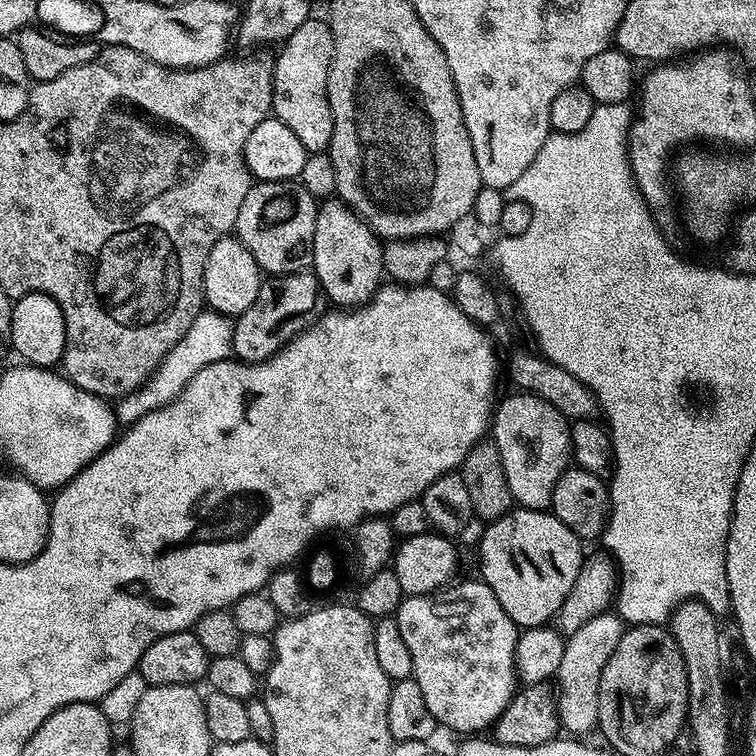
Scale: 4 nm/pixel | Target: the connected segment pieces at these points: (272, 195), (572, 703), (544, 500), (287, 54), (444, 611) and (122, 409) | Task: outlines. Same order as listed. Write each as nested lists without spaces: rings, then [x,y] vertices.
[[[261,180],[253,183],[242,202],[242,210],[238,210],[234,235],[254,254],[261,273],[269,277],[311,269],[317,207],[317,197],[311,196],[299,182]]]
[[[607,610],[590,618],[584,626],[575,630],[564,641],[562,666],[558,673],[557,708],[560,711],[560,727],[565,733],[580,734],[588,732],[598,724],[598,686],[602,678],[602,670],[606,662],[610,662],[610,654],[614,654],[614,646],[622,638],[625,621],[615,611]]]
[[[513,391],[513,396],[508,396],[495,405],[490,425],[490,439],[498,446],[498,454],[502,458],[502,470],[506,470],[506,482],[510,486],[513,501],[519,507],[529,508],[543,512],[551,509],[554,498],[554,486],[558,486],[558,478],[570,466],[572,454],[572,433],[570,421],[563,416],[550,402],[532,395],[531,392]]]
[[[310,18],[279,45],[280,53],[272,64],[272,111],[277,120],[286,122],[310,154],[328,152],[334,134],[334,114],[328,97],[328,75],[334,54],[334,38],[327,19]]]
[[[483,579],[464,580],[453,583],[451,586],[445,587],[439,592],[427,592],[426,594],[418,594],[417,596],[405,596],[401,600],[394,619],[398,622],[398,630],[402,630],[402,638],[406,641],[406,646],[410,649],[410,658],[414,658],[414,670],[412,671],[412,679],[418,682],[418,686],[422,689],[422,695],[426,698],[426,707],[429,708],[430,714],[434,714],[437,725],[453,728],[456,732],[464,732],[460,734],[480,734],[483,728],[491,729],[495,725],[496,719],[504,713],[506,706],[512,701],[512,697],[518,691],[518,677],[516,675],[516,643],[520,637],[516,624],[510,618],[510,614],[506,614],[506,610],[502,610],[502,606],[498,602],[498,598],[494,598],[494,590],[490,590],[490,586],[485,584]]]
[[[200,311],[198,318],[194,318],[190,330],[186,330],[186,334],[178,342],[178,346],[174,346],[174,350],[170,350],[170,354],[162,358],[162,362],[152,373],[152,379],[137,392],[131,392],[115,405],[119,423],[124,426],[130,425],[150,410],[168,404],[188,385],[190,378],[198,374],[198,370],[202,370],[202,366],[210,366],[214,362],[229,359],[232,356],[232,325],[233,321],[220,312]]]

